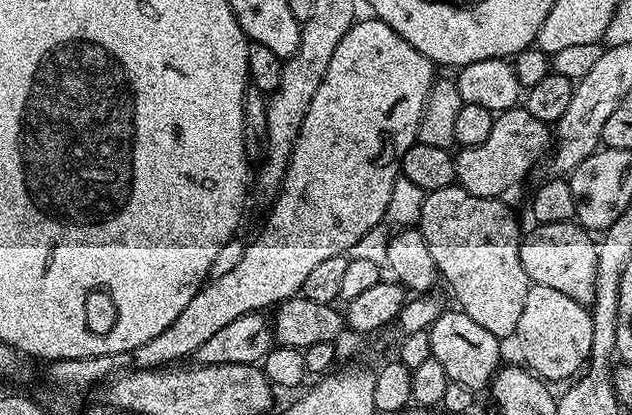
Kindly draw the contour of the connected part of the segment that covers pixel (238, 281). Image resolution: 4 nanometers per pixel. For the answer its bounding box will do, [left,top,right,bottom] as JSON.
[129,19,437,369]

